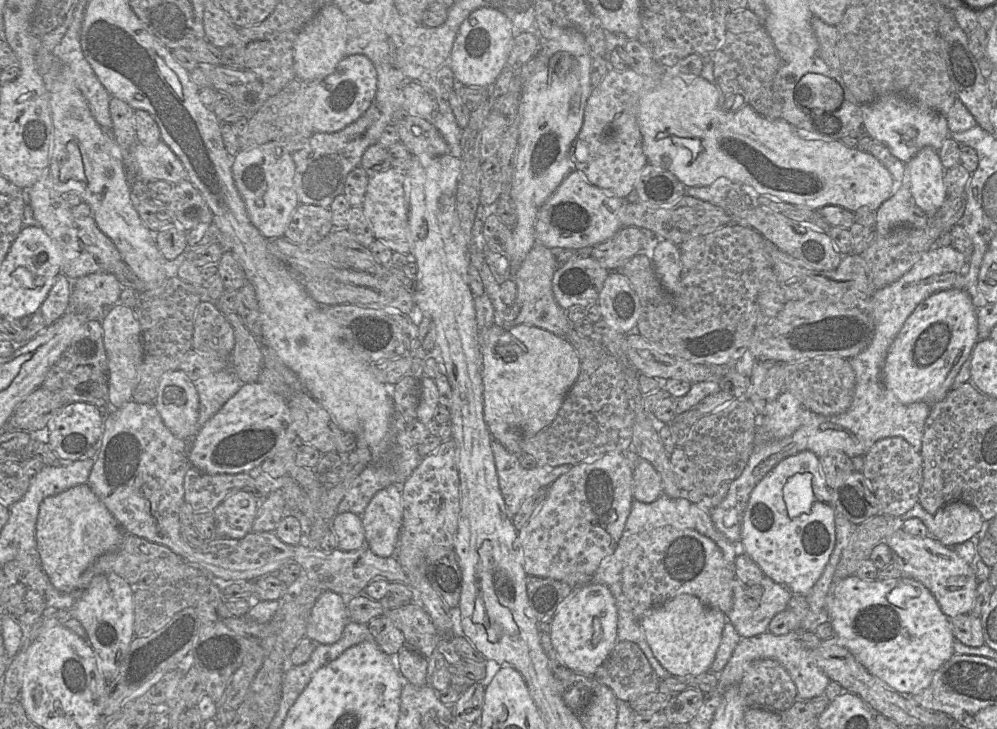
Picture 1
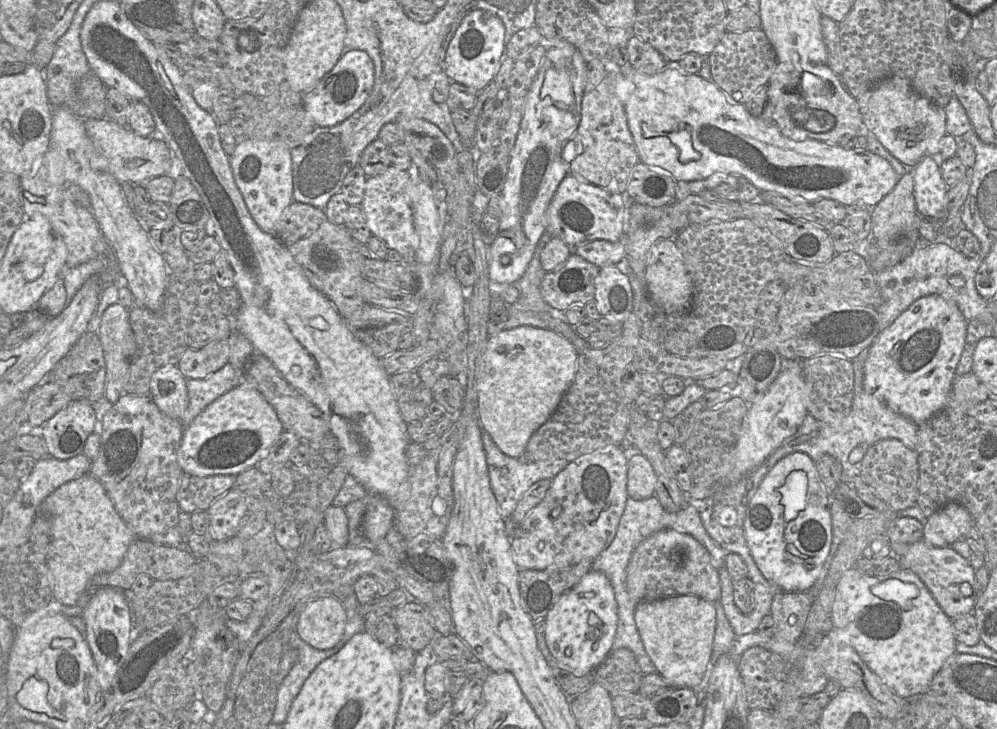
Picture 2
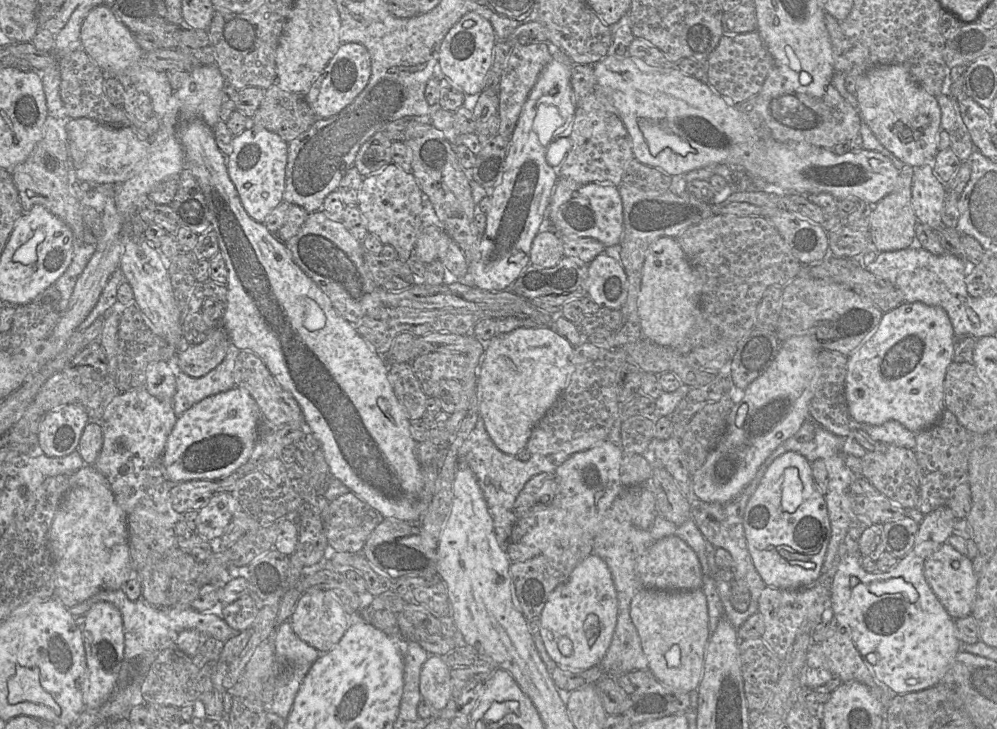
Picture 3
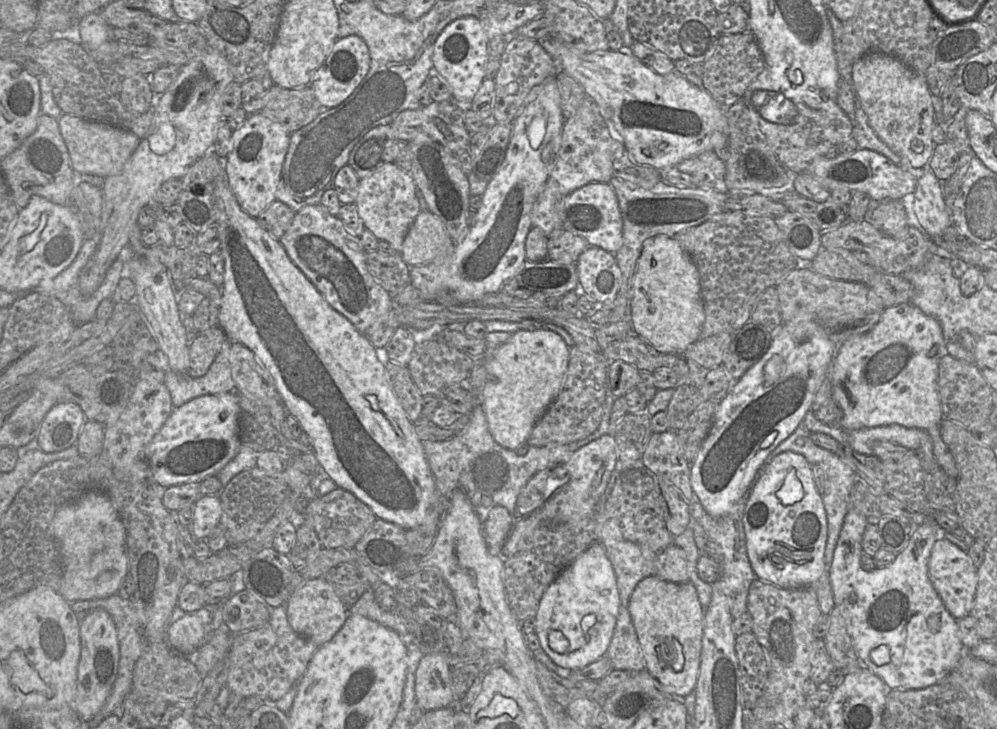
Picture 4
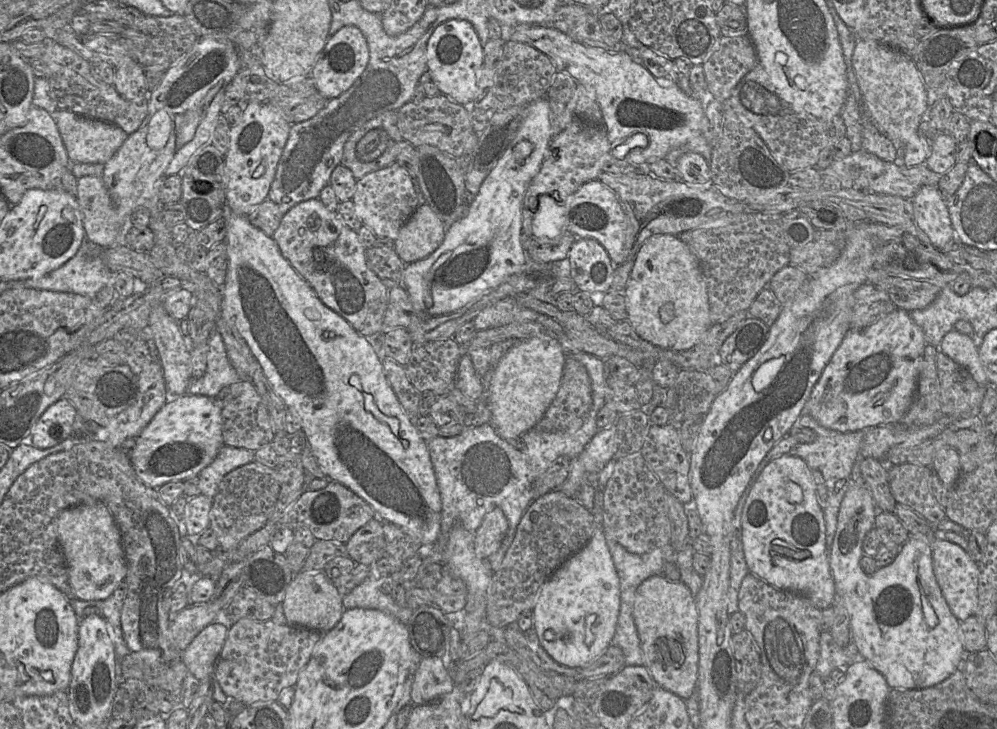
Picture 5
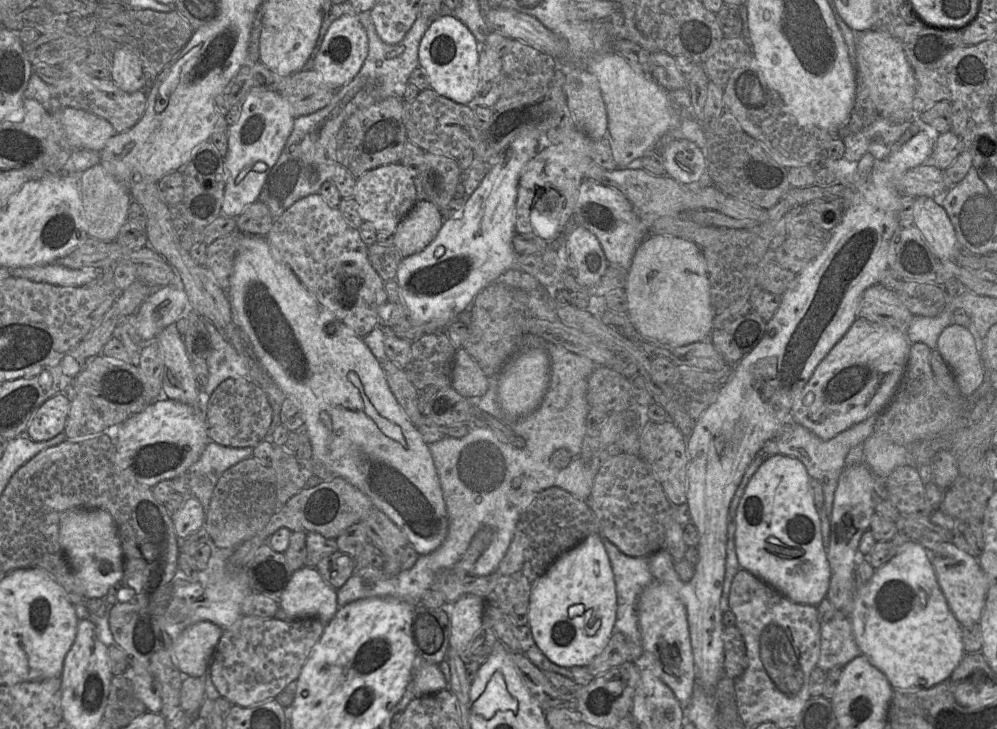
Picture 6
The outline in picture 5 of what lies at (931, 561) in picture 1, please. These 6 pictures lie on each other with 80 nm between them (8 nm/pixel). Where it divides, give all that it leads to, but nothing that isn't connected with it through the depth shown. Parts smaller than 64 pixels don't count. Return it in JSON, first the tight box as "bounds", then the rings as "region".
{"bounds":[931,537,979,622],"region":[[[935,537],[931,542],[931,547],[933,571],[936,581],[951,612],[962,622],[977,612],[979,565],[971,558],[966,550],[943,538]]]}

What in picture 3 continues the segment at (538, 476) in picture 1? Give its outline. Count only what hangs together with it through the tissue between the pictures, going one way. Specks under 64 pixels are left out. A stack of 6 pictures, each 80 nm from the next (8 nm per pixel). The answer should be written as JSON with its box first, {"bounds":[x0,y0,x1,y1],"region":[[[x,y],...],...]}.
{"bounds":[459,418,569,516],"region":[[[478,418],[474,429],[462,444],[459,453],[459,466],[467,465],[474,473],[492,516],[500,509],[513,510],[515,501],[525,484],[540,473],[554,473],[569,459],[569,455],[558,452],[550,455],[533,454],[528,461],[521,461],[500,451],[489,437],[484,422]]]}

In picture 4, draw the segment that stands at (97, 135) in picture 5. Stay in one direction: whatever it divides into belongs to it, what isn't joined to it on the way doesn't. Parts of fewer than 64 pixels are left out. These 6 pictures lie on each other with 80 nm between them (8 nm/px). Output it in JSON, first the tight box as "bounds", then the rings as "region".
{"bounds":[58,113,140,178],"region":[[[67,113],[62,114],[58,123],[72,167],[77,173],[106,178],[120,172],[140,141],[137,135],[127,129],[109,123],[85,120]]]}

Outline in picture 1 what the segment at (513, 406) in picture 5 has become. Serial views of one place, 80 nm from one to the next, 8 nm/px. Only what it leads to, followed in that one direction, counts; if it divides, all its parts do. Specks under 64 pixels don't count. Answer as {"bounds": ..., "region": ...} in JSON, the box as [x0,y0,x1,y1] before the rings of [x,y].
{"bounds":[481,324,581,455],"region":[[[493,324],[481,339],[483,413],[491,438],[515,455],[523,453],[522,438],[535,435],[555,420],[579,376],[581,361],[568,340],[547,330]]]}

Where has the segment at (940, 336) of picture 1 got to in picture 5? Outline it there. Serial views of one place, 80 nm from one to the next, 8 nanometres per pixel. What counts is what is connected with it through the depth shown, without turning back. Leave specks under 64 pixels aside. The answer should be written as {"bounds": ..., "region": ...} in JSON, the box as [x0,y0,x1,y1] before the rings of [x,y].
{"bounds":[803,308,926,432],"region":[[[901,308],[866,328],[850,329],[813,387],[803,413],[839,432],[899,423],[915,397],[926,345],[923,330]]]}

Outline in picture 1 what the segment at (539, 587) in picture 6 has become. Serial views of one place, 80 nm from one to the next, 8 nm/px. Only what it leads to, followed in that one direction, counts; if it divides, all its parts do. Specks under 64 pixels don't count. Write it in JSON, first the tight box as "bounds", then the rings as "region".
{"bounds":[550,583,617,676],"region":[[[588,583],[576,588],[558,606],[550,635],[555,652],[569,670],[593,676],[617,643],[617,606],[607,586]]]}

